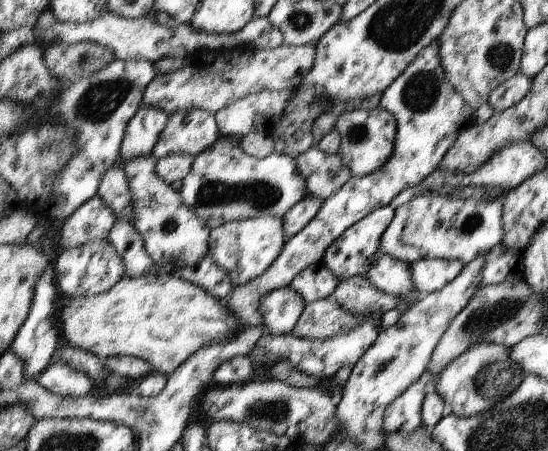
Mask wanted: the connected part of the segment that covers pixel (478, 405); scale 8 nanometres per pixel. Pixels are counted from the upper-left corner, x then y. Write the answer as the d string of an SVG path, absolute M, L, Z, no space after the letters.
M476 342L460 358L446 366L441 377L436 378L434 390L445 400L445 415L456 414L460 418L470 418L494 408L516 390L524 378L522 366L510 358L509 348L494 342Z

